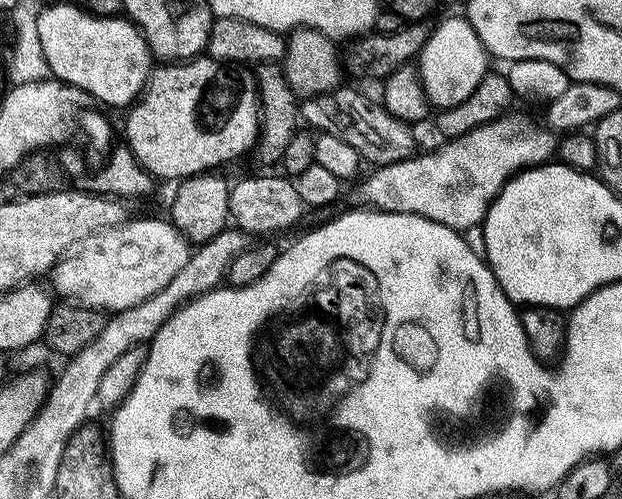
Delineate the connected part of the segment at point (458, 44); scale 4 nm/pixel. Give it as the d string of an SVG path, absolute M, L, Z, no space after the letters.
M467 16L448 17L440 26L437 24L418 58L420 78L429 102L437 110L462 103L462 99L466 99L466 95L470 95L470 91L474 91L489 73L488 61L490 54L478 39L474 27L470 27Z

